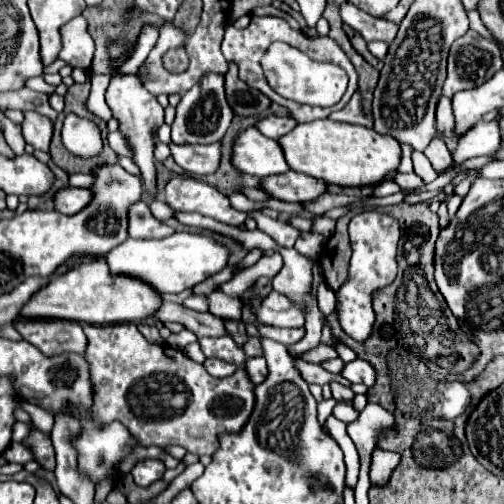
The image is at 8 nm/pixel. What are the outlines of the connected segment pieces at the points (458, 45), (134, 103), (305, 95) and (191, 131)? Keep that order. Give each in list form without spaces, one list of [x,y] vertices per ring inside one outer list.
[[[476,32],[458,38],[447,59],[444,96],[452,98],[456,92],[476,88],[490,80],[502,68],[502,54],[494,42],[484,40]]]
[[[118,72],[112,74],[112,82],[106,92],[106,104],[110,106],[112,114],[120,120],[120,130],[126,134],[126,138],[132,142],[134,148],[134,162],[142,170],[142,182],[148,194],[156,196],[156,170],[154,170],[154,140],[152,130],[164,124],[164,108],[158,104],[158,100],[142,88],[142,82],[136,76],[122,76]]]
[[[272,42],[266,52],[262,54],[262,70],[264,76],[270,84],[270,88],[274,92],[278,92],[280,96],[300,102],[300,104],[310,104],[310,106],[334,106],[340,102],[340,98],[346,92],[346,84],[348,84],[348,76],[344,70],[340,70],[334,64],[322,64],[322,62],[314,62],[312,58],[308,58],[308,54],[304,54],[300,48],[294,48],[286,42]]]
[[[206,74],[202,82],[190,88],[180,104],[176,106],[176,120],[172,124],[172,142],[174,144],[212,144],[222,140],[234,114],[226,102],[224,78],[218,74]]]

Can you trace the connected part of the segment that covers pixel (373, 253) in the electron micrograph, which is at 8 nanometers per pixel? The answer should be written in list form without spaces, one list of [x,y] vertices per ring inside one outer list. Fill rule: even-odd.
[[[362,212],[350,220],[350,242],[352,242],[352,260],[350,260],[350,278],[338,290],[338,314],[342,330],[358,342],[364,342],[374,326],[372,310],[372,292],[384,288],[396,278],[396,250],[400,240],[400,226],[392,216],[380,212]]]

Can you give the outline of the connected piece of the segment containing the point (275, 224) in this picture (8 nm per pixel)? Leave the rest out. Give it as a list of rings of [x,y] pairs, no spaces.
[[[258,210],[248,212],[248,216],[256,220],[258,230],[270,234],[280,246],[290,248],[290,246],[294,246],[294,242],[298,240],[298,236],[302,236],[302,230],[294,228],[292,224],[286,224],[286,222],[280,222],[280,220],[272,220],[272,218],[264,216],[264,214],[258,212]]]

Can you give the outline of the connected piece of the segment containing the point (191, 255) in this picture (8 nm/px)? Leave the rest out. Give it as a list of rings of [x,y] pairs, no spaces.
[[[176,232],[172,236],[160,240],[134,240],[128,238],[118,248],[112,248],[106,256],[110,270],[114,274],[128,274],[140,280],[148,280],[160,294],[180,294],[182,290],[192,290],[196,284],[204,282],[206,278],[218,274],[226,268],[230,258],[228,248],[214,240],[208,234],[194,234],[194,232]]]

